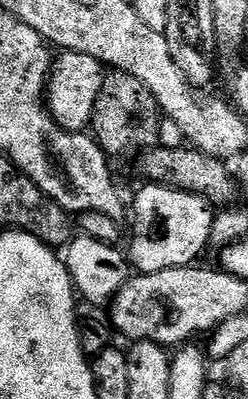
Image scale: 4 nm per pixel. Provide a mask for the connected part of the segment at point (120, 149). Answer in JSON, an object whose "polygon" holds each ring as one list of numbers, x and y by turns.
{"polygon":[[121,69,106,72,91,122,92,136,105,154,116,159,154,148,161,140,162,120,163,114,157,101,151,91,135,79,135,75,124,73]]}

